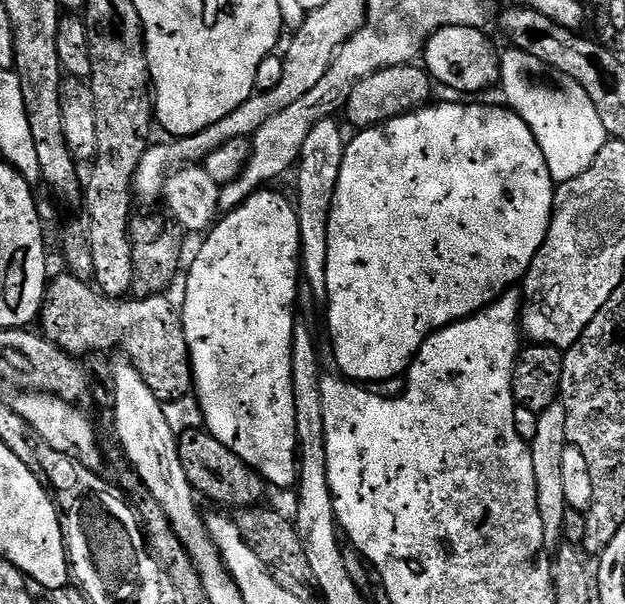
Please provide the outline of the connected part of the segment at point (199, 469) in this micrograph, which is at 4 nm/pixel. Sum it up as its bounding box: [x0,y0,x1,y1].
[178,427,267,510]

